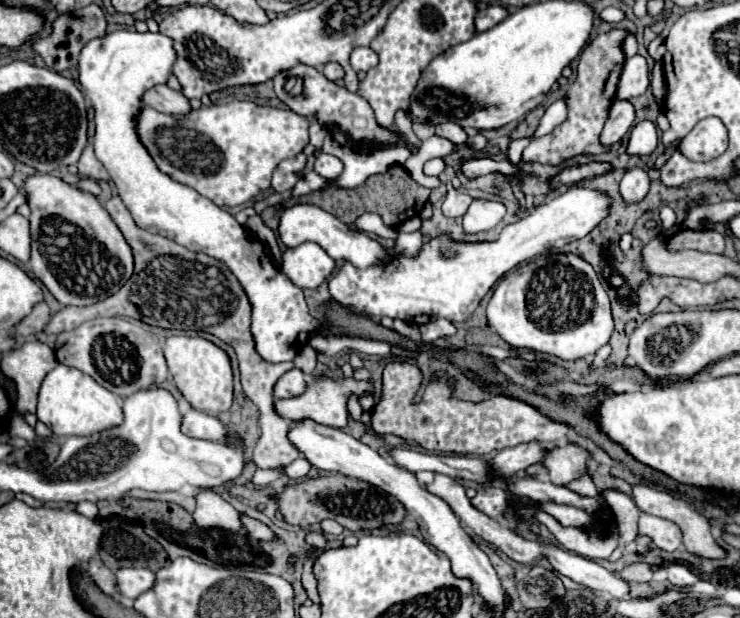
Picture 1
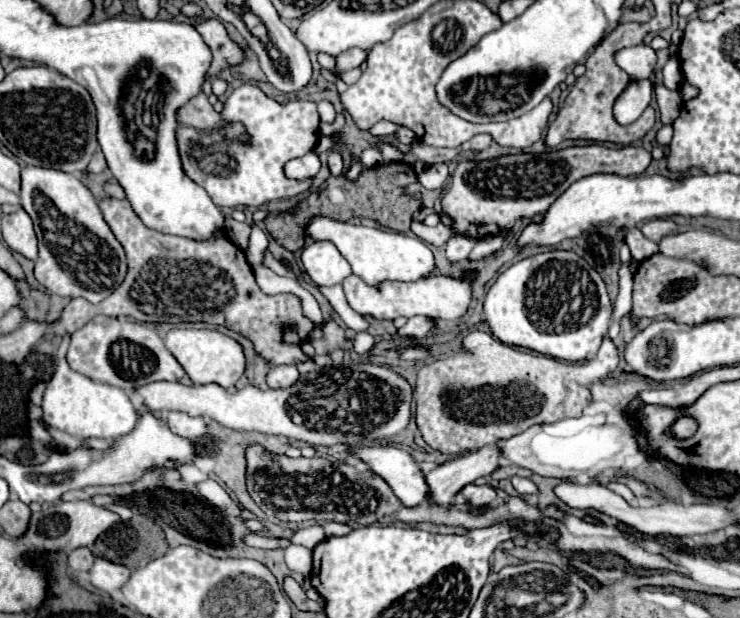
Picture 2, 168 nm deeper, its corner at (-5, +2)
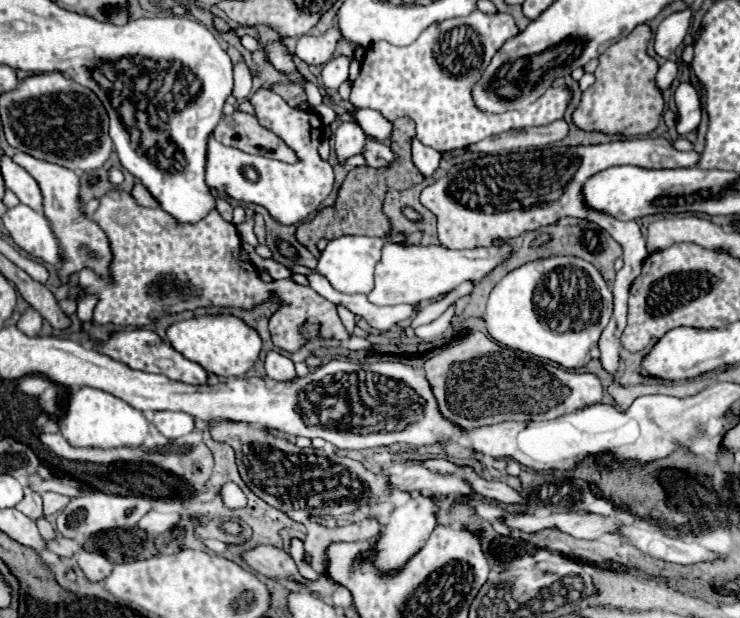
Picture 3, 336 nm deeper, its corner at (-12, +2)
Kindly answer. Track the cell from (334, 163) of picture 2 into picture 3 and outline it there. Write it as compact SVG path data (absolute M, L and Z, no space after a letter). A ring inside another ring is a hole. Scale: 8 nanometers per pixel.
M340 122L334 128L326 126L324 134L334 140L334 150L336 150L340 164L344 164L348 158L356 154L362 154L366 146L366 138L368 138L356 122Z

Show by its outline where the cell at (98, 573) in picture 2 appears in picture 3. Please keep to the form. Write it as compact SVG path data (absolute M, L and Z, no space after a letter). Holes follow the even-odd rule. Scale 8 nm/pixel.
M80 552L78 554L78 564L86 576L88 582L104 582L110 574L112 574L112 568L114 564L108 562L106 556L102 554L92 554L92 552Z

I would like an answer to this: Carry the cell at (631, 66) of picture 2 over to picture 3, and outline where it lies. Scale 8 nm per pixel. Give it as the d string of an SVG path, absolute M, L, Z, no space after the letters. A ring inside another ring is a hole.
M686 8L682 12L674 12L666 20L662 20L662 24L658 26L656 38L654 38L654 50L658 56L668 58L682 44L686 32L688 32L688 26L690 26L690 14L692 14L692 10Z

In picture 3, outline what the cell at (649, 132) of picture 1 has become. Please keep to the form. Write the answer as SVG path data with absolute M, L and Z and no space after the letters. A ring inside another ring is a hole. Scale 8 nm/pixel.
M680 82L676 88L676 106L678 106L678 134L686 136L688 132L694 132L702 120L702 106L696 96L696 90L690 82Z

